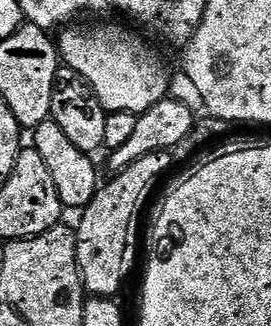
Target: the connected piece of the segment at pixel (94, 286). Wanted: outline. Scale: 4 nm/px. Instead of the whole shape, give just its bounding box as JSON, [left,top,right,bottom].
[76,151,173,297]

